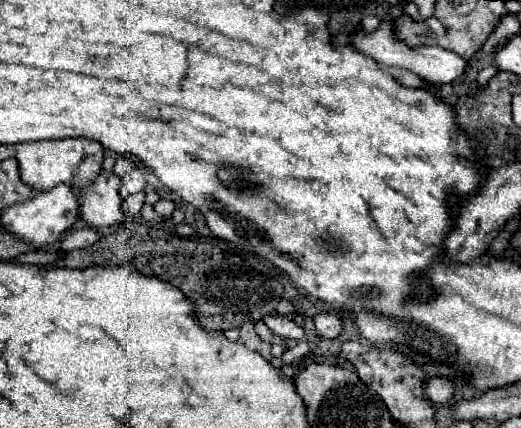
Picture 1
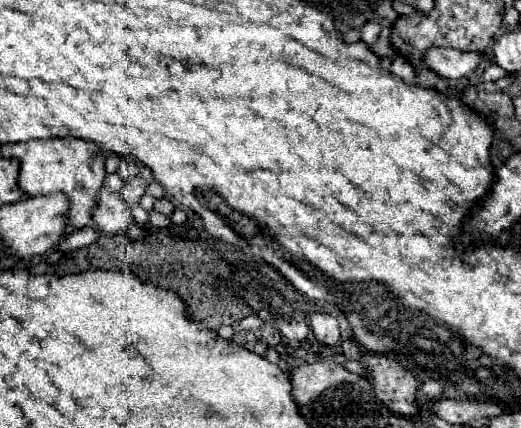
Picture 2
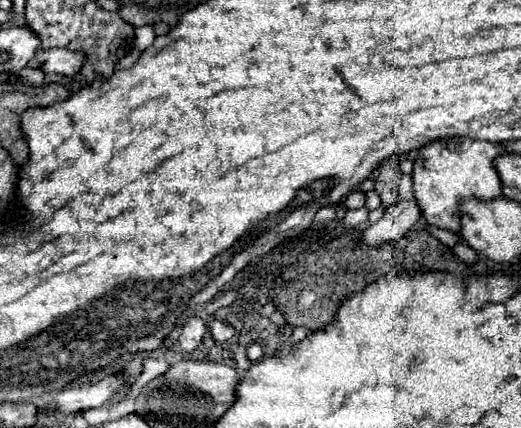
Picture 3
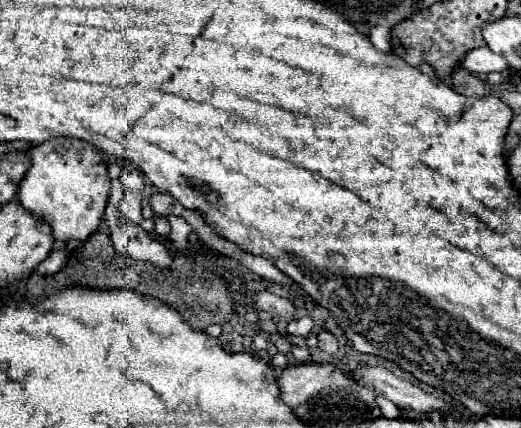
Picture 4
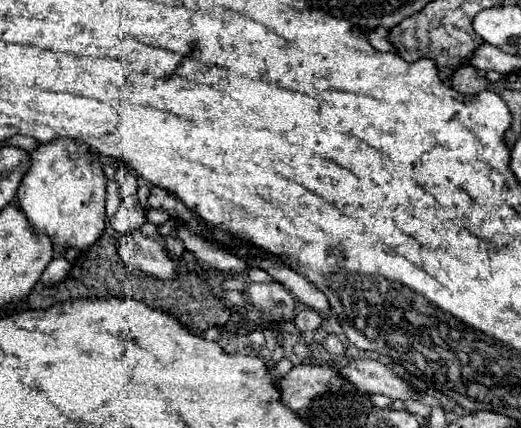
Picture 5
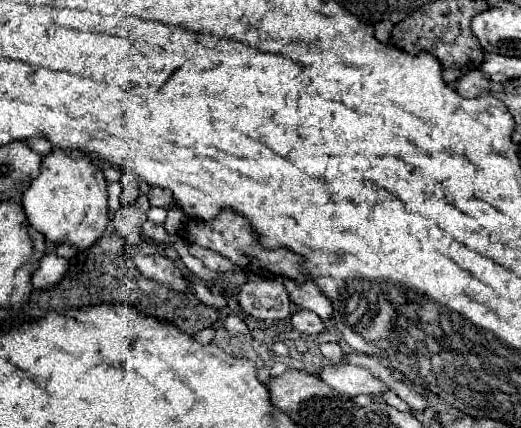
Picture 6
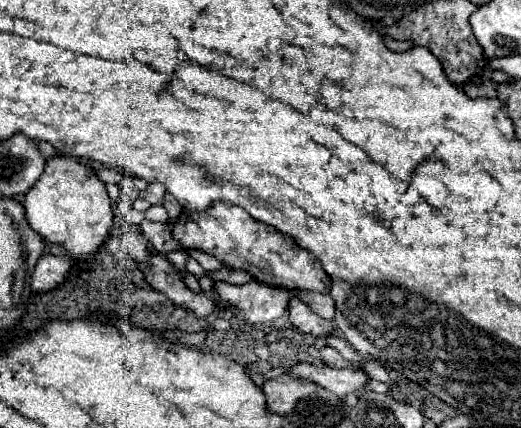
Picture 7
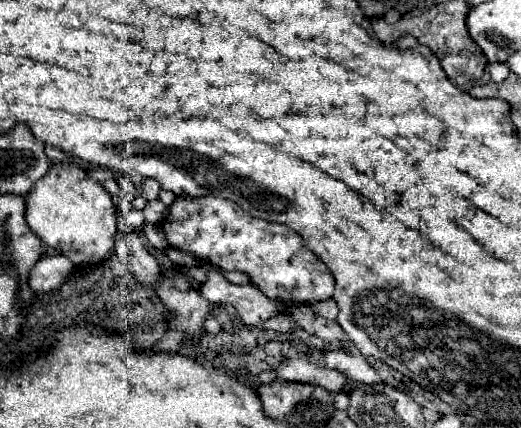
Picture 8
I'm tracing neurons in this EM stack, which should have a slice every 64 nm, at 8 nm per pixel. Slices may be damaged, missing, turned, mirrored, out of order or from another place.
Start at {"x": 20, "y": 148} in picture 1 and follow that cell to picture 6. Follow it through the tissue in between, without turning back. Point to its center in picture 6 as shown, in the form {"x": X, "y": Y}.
{"x": 68, "y": 203}

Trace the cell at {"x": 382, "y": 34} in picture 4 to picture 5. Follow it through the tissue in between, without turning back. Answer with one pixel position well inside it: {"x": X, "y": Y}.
{"x": 378, "y": 38}

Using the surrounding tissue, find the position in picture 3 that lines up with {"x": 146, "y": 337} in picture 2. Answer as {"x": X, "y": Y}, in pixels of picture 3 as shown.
{"x": 373, "y": 338}

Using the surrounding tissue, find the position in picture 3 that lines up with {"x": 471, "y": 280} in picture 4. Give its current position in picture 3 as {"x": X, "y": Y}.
{"x": 39, "y": 280}

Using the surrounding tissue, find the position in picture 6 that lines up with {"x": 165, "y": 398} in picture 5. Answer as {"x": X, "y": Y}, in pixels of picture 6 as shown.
{"x": 165, "y": 399}

